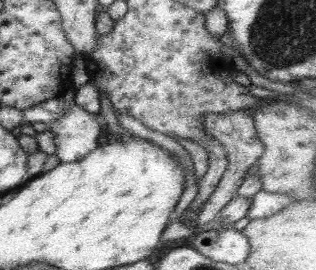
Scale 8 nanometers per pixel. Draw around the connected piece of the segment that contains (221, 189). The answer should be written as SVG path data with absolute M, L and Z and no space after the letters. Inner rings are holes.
M233 111L231 113L203 117L201 119L201 126L203 126L205 133L215 139L225 149L228 162L221 180L215 186L214 191L209 194L206 203L198 209L194 217L192 225L196 227L204 223L211 223L218 217L219 210L225 207L236 196L235 192L243 182L247 170L259 159L264 150L254 129L252 117L246 115L243 111Z

